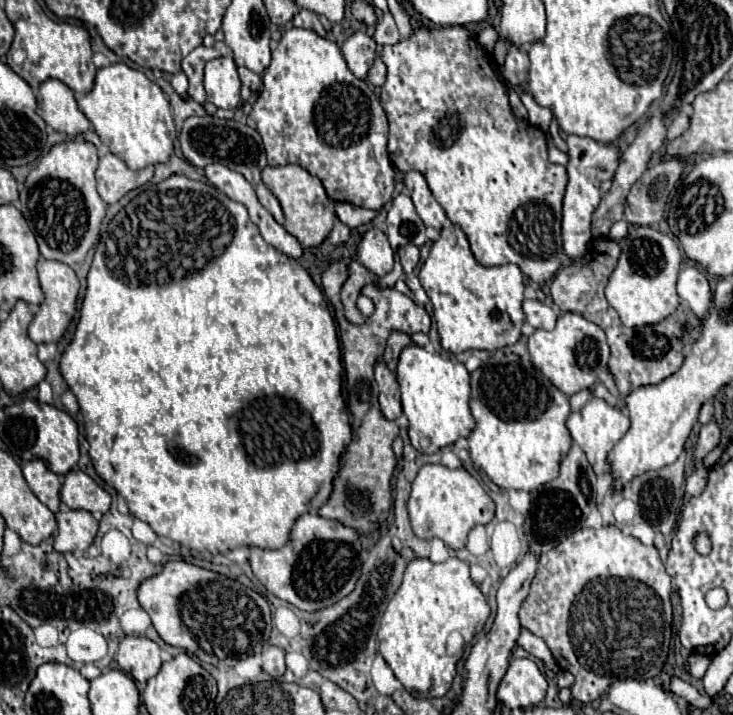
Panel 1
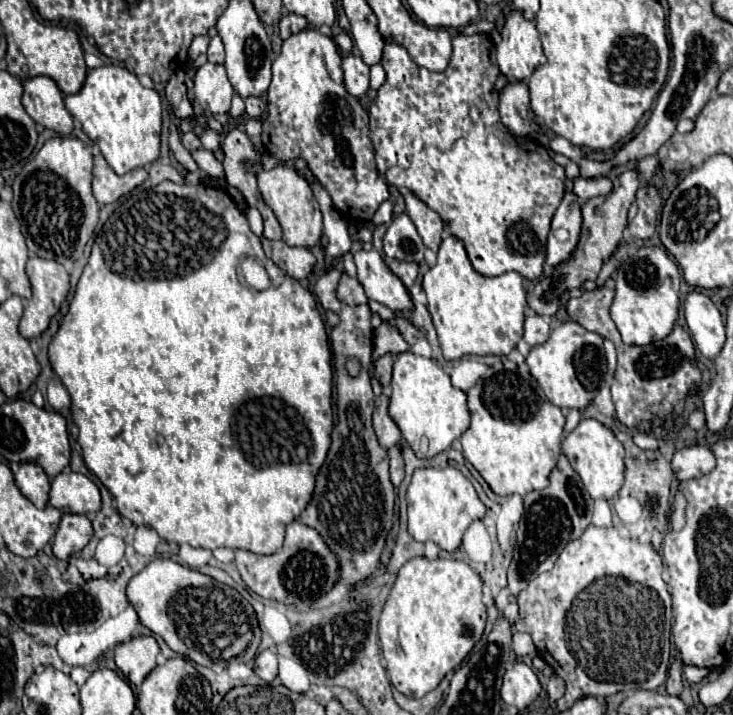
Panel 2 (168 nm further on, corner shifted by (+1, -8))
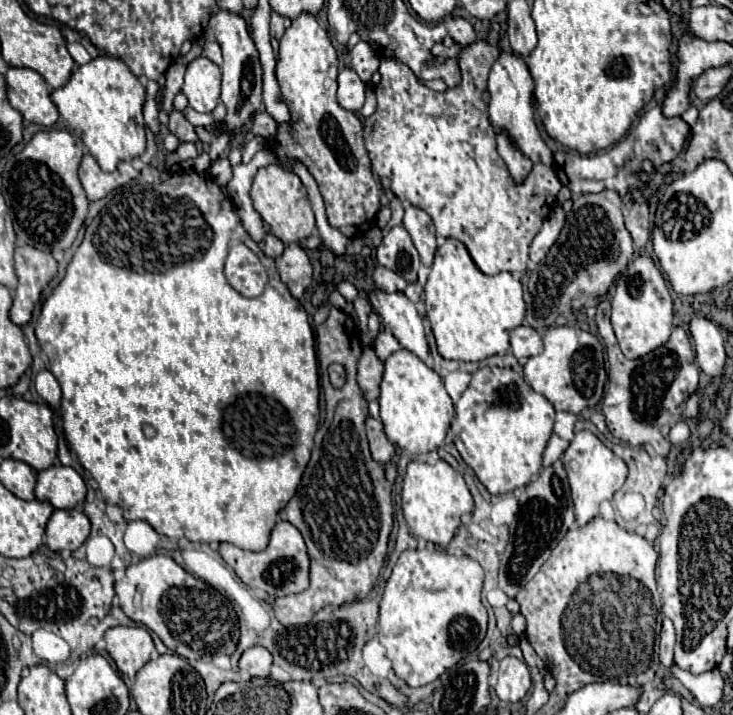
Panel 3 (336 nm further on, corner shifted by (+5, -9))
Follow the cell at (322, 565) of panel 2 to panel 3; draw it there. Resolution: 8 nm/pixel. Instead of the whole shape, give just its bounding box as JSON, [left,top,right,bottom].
[219,521,309,597]

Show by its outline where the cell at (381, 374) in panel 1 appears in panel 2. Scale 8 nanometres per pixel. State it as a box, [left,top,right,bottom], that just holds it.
[373,394,401,448]

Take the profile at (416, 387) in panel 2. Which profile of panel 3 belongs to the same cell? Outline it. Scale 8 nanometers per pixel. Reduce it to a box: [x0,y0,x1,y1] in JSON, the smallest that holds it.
[379,349,455,455]

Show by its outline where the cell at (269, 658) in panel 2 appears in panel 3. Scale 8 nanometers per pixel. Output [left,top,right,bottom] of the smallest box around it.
[239,647,273,677]

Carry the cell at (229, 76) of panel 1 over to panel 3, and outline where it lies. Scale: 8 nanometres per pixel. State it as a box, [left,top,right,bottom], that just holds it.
[183,55,221,113]

